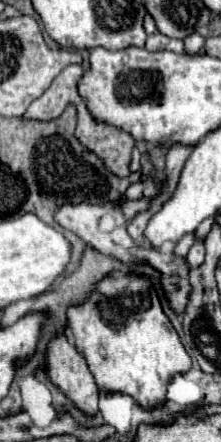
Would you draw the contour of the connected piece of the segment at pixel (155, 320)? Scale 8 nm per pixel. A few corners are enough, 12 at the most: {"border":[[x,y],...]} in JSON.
{"border":[[109,274],[69,328],[99,392],[167,402],[191,368],[145,276]]}

